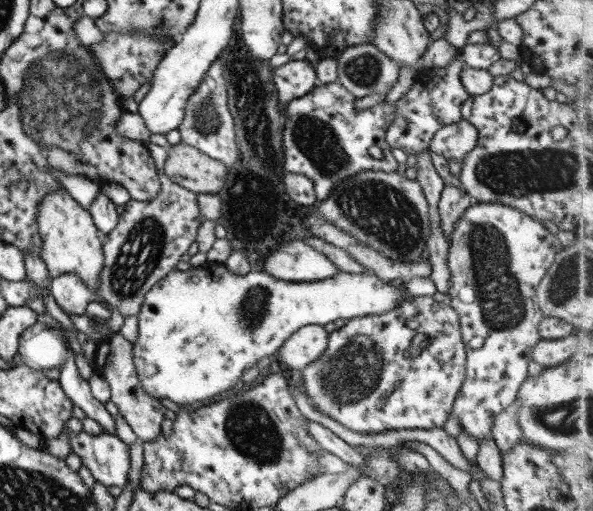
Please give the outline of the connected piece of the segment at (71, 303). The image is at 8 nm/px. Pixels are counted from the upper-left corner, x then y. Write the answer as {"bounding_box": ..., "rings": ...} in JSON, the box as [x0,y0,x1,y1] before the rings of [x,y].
{"bounding_box":[50,274,96,315],"rings":[[[64,274],[51,279],[50,291],[57,305],[67,315],[83,315],[87,305],[95,301],[96,294],[89,290],[79,277]]]}

